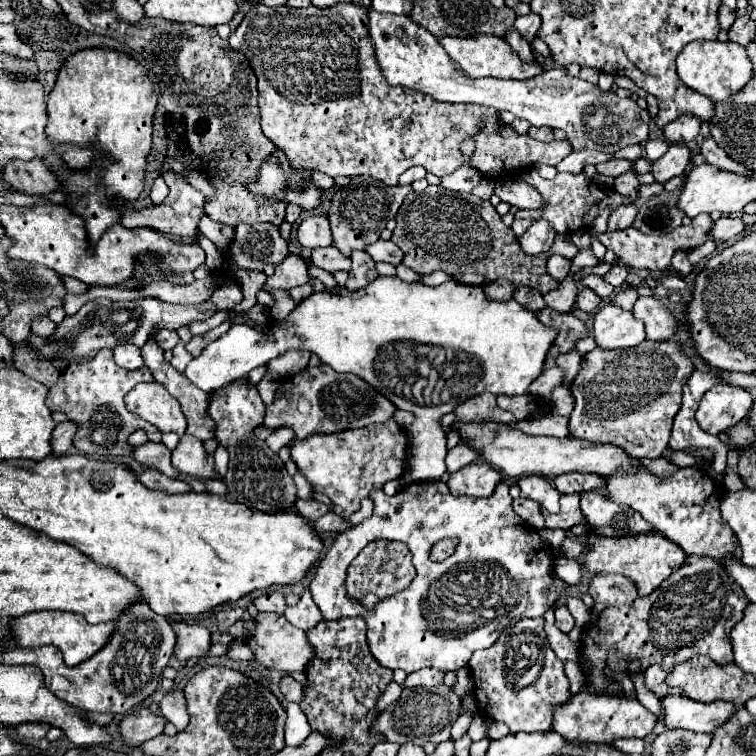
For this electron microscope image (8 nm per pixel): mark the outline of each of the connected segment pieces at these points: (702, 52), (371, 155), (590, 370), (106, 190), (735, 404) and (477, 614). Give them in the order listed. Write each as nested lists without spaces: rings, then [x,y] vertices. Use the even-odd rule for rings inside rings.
[[[692,41],[680,51],[676,65],[678,65],[680,79],[694,91],[710,97],[714,103],[728,99],[730,95],[740,91],[752,79],[752,63],[746,55],[746,49],[732,41],[726,41],[726,43],[722,43],[722,41]]]
[[[260,3],[260,5],[252,7],[252,9],[246,13],[246,17],[244,17],[242,23],[238,25],[238,29],[230,35],[230,45],[232,45],[234,49],[240,49],[240,51],[248,57],[248,61],[250,61],[250,65],[252,65],[256,77],[258,77],[258,93],[260,93],[260,95],[258,95],[258,107],[260,107],[260,117],[262,117],[262,131],[264,131],[264,135],[266,135],[278,149],[282,149],[282,151],[286,153],[288,161],[290,161],[292,165],[296,165],[296,169],[308,167],[308,169],[322,171],[322,173],[326,173],[326,175],[330,175],[330,177],[368,173],[368,175],[372,175],[374,179],[380,179],[380,181],[386,183],[386,185],[396,185],[396,183],[398,183],[398,177],[400,177],[408,167],[412,167],[412,165],[420,165],[420,167],[424,167],[428,173],[434,173],[436,177],[444,177],[444,175],[456,171],[456,169],[462,165],[464,157],[462,157],[458,145],[460,145],[466,137],[474,137],[472,131],[476,129],[476,121],[478,121],[482,115],[490,115],[490,137],[488,137],[488,143],[486,143],[486,145],[480,145],[480,141],[478,141],[476,153],[474,153],[470,165],[472,165],[474,169],[478,169],[478,171],[482,173],[484,179],[498,181],[498,179],[504,179],[504,177],[510,177],[510,175],[520,175],[522,171],[528,171],[528,169],[532,169],[532,167],[536,167],[536,165],[542,165],[542,163],[544,163],[544,165],[558,165],[560,159],[564,159],[564,155],[568,155],[568,153],[572,151],[572,145],[570,145],[568,141],[542,143],[542,141],[536,141],[536,139],[532,139],[532,137],[528,137],[528,135],[518,135],[518,133],[512,129],[512,125],[506,125],[506,123],[500,121],[496,109],[488,109],[488,107],[480,107],[480,105],[452,105],[452,103],[440,103],[440,101],[436,101],[436,99],[432,99],[430,95],[424,95],[424,93],[420,93],[420,91],[412,91],[412,89],[408,89],[408,87],[392,87],[390,83],[386,83],[386,79],[384,79],[384,75],[382,75],[382,69],[380,69],[378,61],[376,61],[374,43],[372,43],[370,33],[368,33],[368,11],[370,11],[370,7],[364,7],[364,5],[358,5],[358,3],[336,3],[336,5],[324,7],[324,9],[314,7],[314,5],[310,5],[308,9],[294,9],[294,7],[288,7],[288,5],[266,7],[266,5]]]
[[[644,341],[630,349],[598,347],[582,357],[580,371],[576,379],[570,383],[570,391],[576,399],[576,407],[570,415],[570,433],[586,435],[588,441],[616,443],[618,447],[624,447],[628,455],[636,455],[638,459],[642,457],[658,459],[662,457],[662,451],[668,447],[670,429],[682,403],[682,387],[692,373],[694,373],[694,365],[678,343]]]
[[[88,47],[82,49],[58,69],[56,85],[48,95],[48,139],[54,143],[94,143],[96,149],[110,153],[116,161],[96,159],[94,167],[88,171],[68,171],[58,155],[48,155],[48,167],[58,171],[62,189],[68,195],[80,195],[76,203],[68,203],[74,213],[82,215],[86,221],[86,231],[90,243],[94,245],[100,235],[114,223],[118,223],[116,211],[108,207],[108,199],[122,197],[132,203],[144,189],[144,165],[152,143],[152,119],[156,113],[158,97],[154,85],[146,75],[146,69],[134,61],[130,55],[114,51]]]
[[[716,385],[704,393],[696,409],[696,421],[702,431],[720,435],[746,419],[752,403],[752,395],[746,389],[734,385]]]
[[[442,481],[436,483],[412,483],[412,487],[400,489],[394,497],[388,497],[384,491],[372,491],[370,499],[374,501],[374,515],[360,525],[338,535],[334,545],[326,551],[324,559],[316,567],[316,575],[310,583],[310,593],[324,619],[340,619],[340,617],[362,617],[368,625],[366,637],[370,653],[382,667],[402,669],[406,673],[414,673],[422,667],[436,667],[444,671],[458,671],[464,667],[472,653],[478,649],[488,649],[496,643],[500,633],[506,627],[514,625],[524,617],[542,617],[550,607],[556,605],[566,583],[554,571],[554,551],[548,543],[542,543],[538,531],[526,525],[512,511],[512,497],[508,493],[508,485],[502,481],[494,495],[488,499],[472,499],[472,497],[454,497],[448,491],[448,485]],[[456,537],[460,543],[456,553],[442,563],[430,561],[430,547],[444,539]],[[374,539],[396,539],[404,541],[414,555],[414,565],[420,575],[416,575],[404,591],[390,595],[388,599],[376,603],[370,615],[362,615],[362,605],[348,597],[344,591],[344,575],[352,559]],[[426,611],[430,611],[430,619],[426,619]]]

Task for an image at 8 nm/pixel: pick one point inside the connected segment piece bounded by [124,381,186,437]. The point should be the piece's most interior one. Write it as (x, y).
(152, 402)

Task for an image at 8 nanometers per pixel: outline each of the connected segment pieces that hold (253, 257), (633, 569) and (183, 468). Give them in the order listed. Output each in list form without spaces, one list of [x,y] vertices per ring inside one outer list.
[[[256,223],[252,227],[236,227],[236,237],[230,245],[230,255],[236,265],[262,271],[268,263],[282,263],[288,255],[288,243],[280,237],[280,231],[270,223]]]
[[[656,531],[626,535],[626,537],[596,537],[596,535],[592,535],[592,539],[588,539],[588,543],[590,543],[590,547],[588,547],[588,555],[584,561],[586,569],[596,571],[596,573],[608,571],[608,573],[628,575],[628,577],[632,577],[632,581],[636,581],[640,595],[652,593],[686,559],[686,553],[680,545],[672,543],[670,539],[666,539],[664,535],[660,535]]]
[[[184,435],[178,443],[178,447],[172,451],[172,465],[186,475],[198,477],[198,479],[222,479],[214,471],[214,457],[206,453],[204,443],[192,435]]]

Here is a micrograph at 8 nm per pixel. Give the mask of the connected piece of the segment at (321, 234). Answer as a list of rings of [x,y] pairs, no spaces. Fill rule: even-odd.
[[[306,217],[298,227],[298,241],[308,249],[334,245],[330,223],[326,217]]]

